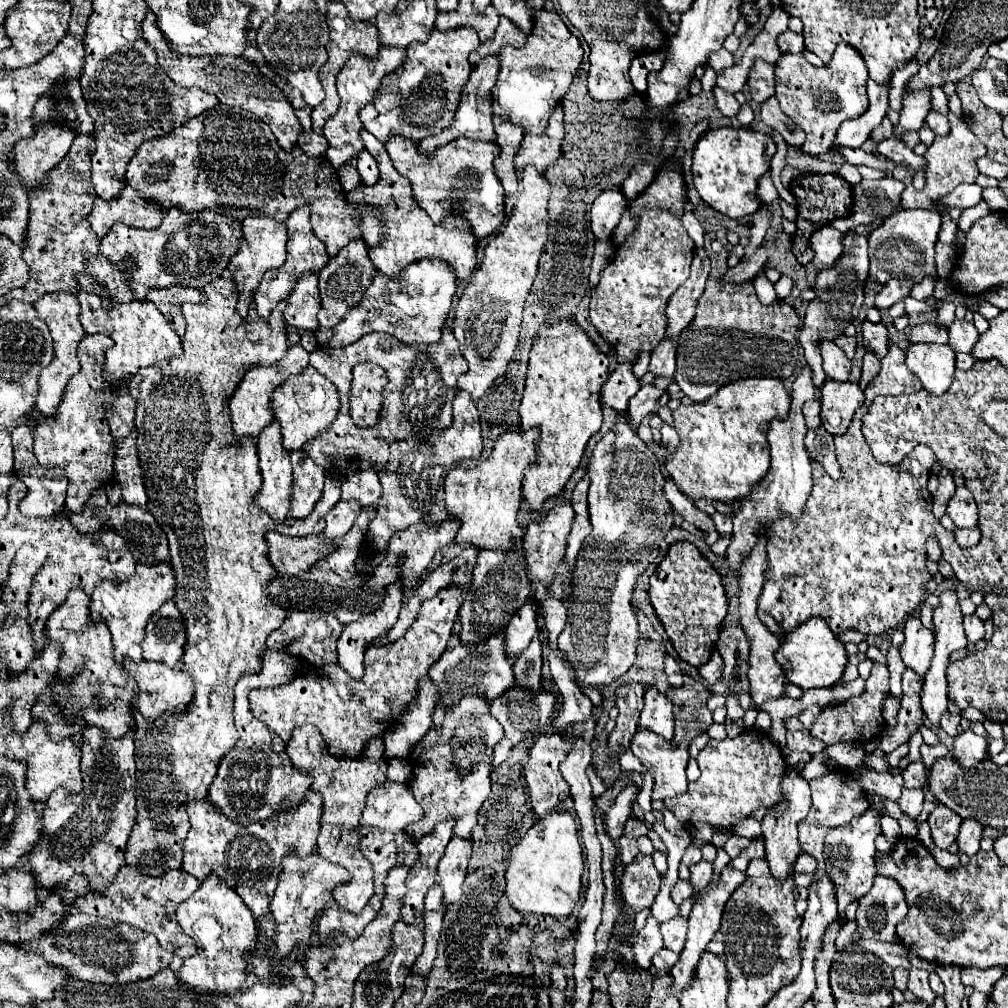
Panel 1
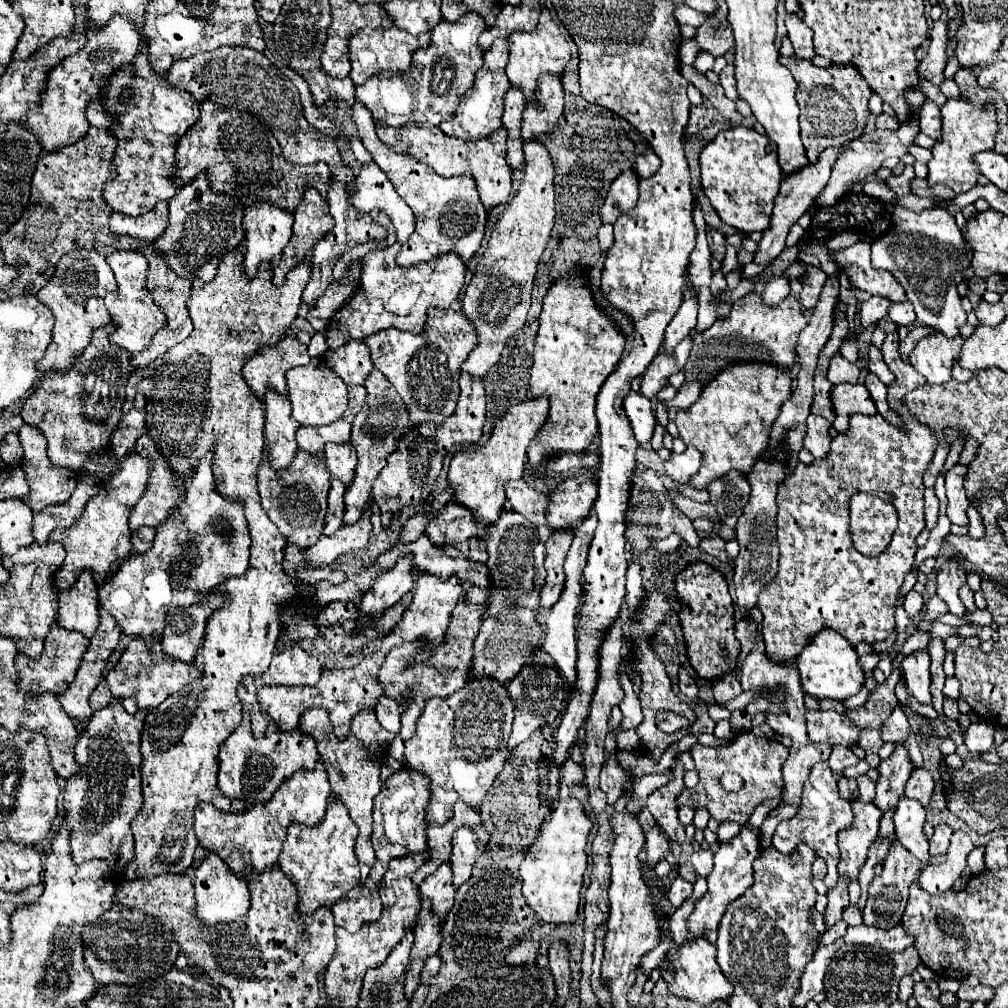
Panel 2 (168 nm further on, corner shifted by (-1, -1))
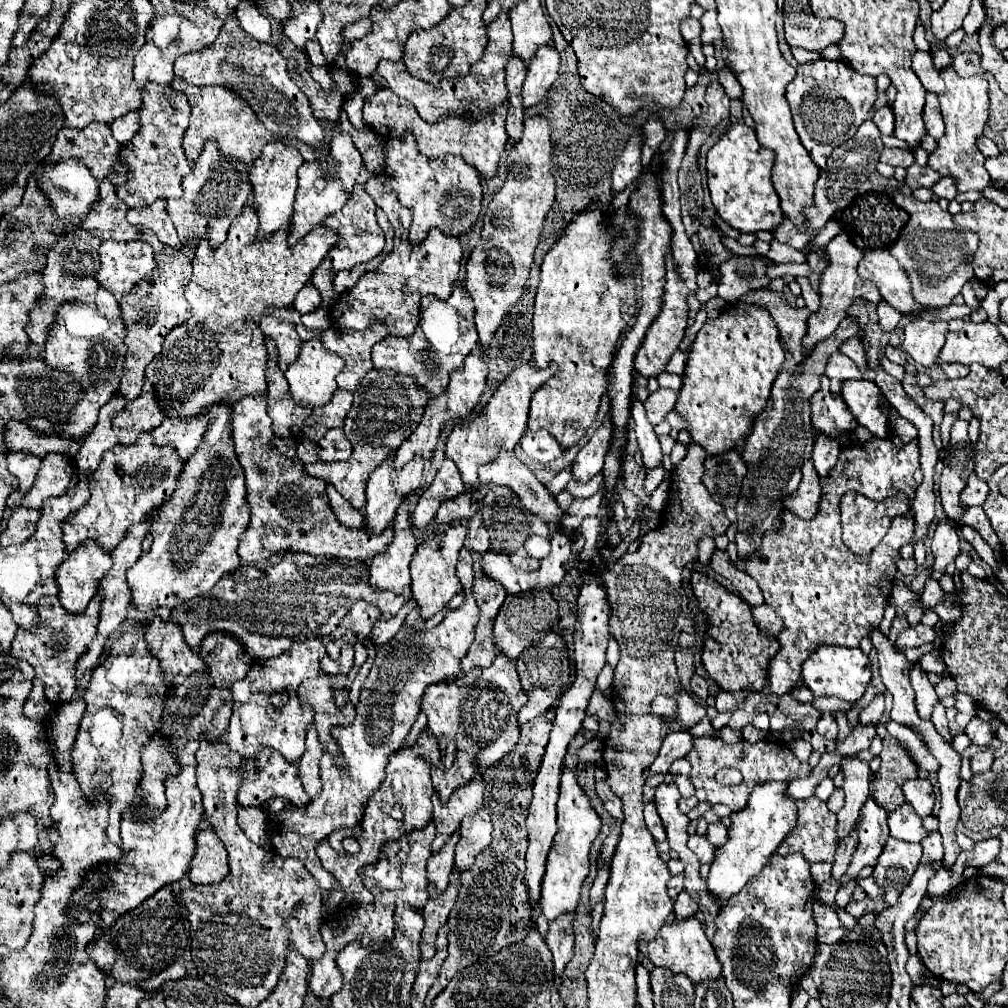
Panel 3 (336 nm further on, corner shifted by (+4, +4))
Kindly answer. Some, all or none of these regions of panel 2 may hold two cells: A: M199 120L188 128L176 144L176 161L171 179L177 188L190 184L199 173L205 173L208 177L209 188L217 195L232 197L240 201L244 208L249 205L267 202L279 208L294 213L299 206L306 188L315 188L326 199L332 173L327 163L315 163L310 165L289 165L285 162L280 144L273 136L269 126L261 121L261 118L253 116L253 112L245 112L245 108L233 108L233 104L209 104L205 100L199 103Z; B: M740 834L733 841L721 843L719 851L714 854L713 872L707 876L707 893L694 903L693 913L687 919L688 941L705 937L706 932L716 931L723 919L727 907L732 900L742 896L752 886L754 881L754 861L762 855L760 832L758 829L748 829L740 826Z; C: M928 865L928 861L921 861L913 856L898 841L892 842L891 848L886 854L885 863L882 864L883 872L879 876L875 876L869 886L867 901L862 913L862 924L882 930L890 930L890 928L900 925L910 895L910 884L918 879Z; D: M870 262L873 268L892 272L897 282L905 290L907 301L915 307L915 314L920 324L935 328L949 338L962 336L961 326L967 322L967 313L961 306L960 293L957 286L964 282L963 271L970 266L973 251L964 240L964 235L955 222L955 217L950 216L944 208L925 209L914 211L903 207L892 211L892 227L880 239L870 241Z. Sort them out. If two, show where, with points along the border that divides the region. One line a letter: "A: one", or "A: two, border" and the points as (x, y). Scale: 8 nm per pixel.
A: one
B: one
C: one
D: one

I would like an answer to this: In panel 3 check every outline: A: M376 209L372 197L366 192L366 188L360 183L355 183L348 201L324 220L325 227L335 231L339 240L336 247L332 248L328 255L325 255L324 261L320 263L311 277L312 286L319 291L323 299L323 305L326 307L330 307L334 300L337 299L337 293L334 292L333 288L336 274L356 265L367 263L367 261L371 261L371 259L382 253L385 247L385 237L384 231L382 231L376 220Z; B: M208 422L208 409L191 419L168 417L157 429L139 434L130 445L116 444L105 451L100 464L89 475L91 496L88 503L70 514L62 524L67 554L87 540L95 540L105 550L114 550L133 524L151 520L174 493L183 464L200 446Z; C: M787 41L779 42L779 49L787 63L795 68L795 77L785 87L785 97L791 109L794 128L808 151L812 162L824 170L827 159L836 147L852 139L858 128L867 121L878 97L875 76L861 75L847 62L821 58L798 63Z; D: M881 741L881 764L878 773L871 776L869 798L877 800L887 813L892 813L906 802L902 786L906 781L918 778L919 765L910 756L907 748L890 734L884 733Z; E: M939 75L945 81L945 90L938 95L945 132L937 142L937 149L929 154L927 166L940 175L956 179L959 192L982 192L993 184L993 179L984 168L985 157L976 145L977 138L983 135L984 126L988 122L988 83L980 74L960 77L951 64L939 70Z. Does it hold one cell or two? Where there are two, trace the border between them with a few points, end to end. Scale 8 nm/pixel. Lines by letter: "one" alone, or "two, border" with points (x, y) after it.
A: one
B: two, border (150, 433), (159, 443), (169, 442), (175, 448), (177, 455), (183, 463)
C: one
D: one
E: one

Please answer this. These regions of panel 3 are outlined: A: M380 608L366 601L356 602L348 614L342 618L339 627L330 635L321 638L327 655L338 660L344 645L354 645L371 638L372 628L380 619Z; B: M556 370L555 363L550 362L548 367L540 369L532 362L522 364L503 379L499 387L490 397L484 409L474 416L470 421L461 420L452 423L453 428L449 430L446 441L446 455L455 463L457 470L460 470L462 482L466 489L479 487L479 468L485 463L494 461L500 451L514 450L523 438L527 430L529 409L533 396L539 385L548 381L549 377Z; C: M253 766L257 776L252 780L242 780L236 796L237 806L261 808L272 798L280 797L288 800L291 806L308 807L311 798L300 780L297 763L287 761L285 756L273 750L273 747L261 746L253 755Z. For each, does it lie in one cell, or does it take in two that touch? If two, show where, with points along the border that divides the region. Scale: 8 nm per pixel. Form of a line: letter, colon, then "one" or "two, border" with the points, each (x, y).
A: one
B: one
C: one

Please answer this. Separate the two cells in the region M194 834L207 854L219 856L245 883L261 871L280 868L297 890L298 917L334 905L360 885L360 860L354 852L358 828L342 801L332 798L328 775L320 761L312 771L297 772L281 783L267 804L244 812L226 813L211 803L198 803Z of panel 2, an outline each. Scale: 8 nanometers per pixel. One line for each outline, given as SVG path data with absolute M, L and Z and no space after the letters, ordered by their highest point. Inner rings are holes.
M317 761L312 771L297 772L281 783L267 804L252 806L240 813L226 813L211 803L198 803L194 810L194 834L207 854L219 856L234 876L250 883L261 871L278 867L278 858L290 824L319 824L331 797L332 788L324 764Z
M330 798L325 816L317 825L290 824L278 858L278 868L297 890L298 917L310 915L318 908L334 905L360 885L361 872L354 844L358 828L342 801Z

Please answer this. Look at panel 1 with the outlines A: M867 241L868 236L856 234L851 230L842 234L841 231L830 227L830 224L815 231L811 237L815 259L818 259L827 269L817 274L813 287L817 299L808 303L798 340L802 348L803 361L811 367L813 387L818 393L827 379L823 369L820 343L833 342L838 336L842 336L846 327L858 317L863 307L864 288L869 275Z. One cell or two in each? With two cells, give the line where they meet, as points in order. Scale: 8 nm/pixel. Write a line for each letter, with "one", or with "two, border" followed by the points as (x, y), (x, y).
A: two, border (843, 234), (843, 252), (827, 268)

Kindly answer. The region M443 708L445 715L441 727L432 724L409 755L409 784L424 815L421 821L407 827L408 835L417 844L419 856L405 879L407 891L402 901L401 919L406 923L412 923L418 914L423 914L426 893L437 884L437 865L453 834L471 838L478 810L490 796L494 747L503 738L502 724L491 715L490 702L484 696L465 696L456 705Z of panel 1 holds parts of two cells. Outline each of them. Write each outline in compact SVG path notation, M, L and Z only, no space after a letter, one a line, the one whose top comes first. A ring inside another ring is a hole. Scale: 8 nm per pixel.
M469 695L463 697L459 703L451 706L443 706L445 709L441 727L430 726L426 735L419 743L416 743L409 755L411 765L411 780L409 780L412 794L424 810L421 821L417 821L407 827L408 835L417 843L419 839L432 833L434 826L449 818L455 819L453 834L471 838L472 830L477 825L478 810L491 791L492 754L494 747L503 738L502 724L493 717L490 712L490 702L481 695Z
M453 818L441 821L434 826L432 833L416 843L419 849L418 860L409 868L405 879L407 891L401 908L401 919L404 922L412 923L418 914L423 914L426 893L433 884L437 884L437 865L453 836L454 825Z

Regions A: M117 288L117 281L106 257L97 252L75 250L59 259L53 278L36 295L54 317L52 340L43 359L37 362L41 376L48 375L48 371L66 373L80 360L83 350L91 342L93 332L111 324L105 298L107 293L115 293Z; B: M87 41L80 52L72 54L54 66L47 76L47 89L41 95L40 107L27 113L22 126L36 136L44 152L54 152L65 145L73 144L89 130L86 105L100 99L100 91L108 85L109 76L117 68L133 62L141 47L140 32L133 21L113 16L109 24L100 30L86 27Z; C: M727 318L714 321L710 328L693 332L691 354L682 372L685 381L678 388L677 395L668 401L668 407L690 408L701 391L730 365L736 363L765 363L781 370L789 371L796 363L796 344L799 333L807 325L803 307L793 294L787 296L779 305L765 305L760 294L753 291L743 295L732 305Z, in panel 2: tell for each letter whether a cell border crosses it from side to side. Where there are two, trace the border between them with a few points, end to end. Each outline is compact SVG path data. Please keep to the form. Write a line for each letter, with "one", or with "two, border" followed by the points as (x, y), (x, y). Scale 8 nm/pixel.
A: one
B: one
C: one

